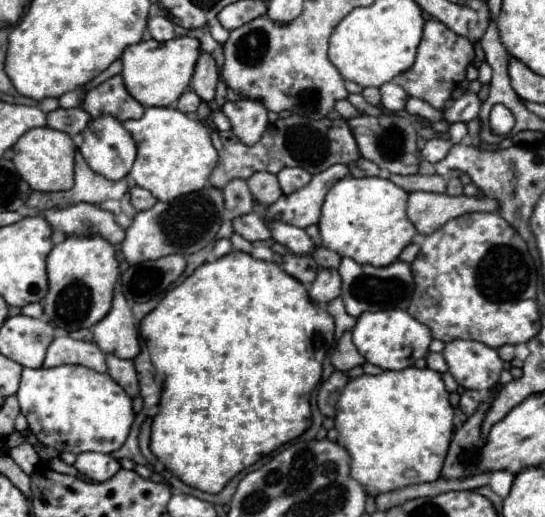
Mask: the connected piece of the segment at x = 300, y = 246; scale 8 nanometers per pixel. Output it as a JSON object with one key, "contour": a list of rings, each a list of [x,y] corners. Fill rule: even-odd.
{"contour":[[[270,220],[268,228],[272,232],[272,238],[276,242],[280,242],[282,246],[286,246],[290,252],[294,252],[294,254],[310,254],[312,252],[314,240],[306,234],[306,230],[290,226],[280,220]]]}

